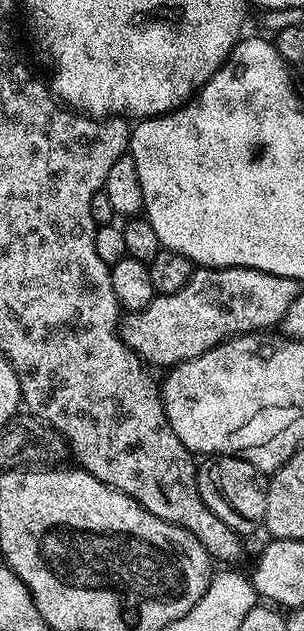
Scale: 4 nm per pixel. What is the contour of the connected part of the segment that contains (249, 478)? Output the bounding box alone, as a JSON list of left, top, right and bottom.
[197,455,267,531]

